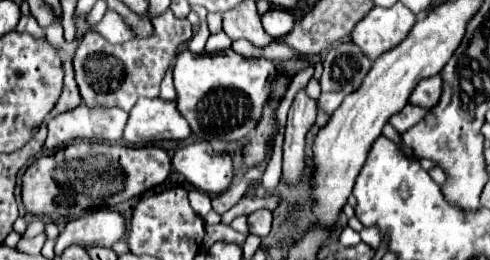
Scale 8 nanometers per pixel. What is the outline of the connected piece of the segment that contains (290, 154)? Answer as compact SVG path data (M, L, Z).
M300 90L288 112L288 124L284 132L284 156L282 156L282 180L288 186L298 186L306 164L306 134L316 122L316 102Z

